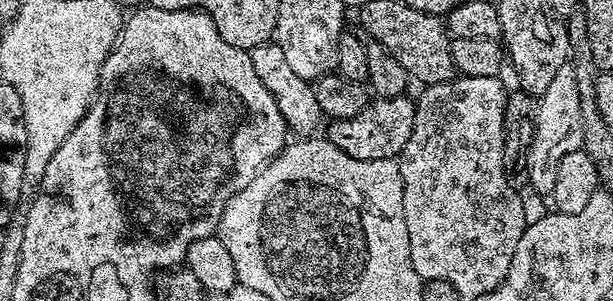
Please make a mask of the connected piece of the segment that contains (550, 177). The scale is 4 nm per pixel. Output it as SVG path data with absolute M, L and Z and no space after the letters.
M565 64L558 68L558 76L550 80L546 92L539 95L536 108L536 131L532 134L532 140L528 144L528 161L526 163L526 182L530 187L533 186L538 193L544 196L551 195L556 180L556 169L562 160L570 152L581 149L582 147L582 115L581 105L578 104L578 83L575 79L575 68L572 64Z

